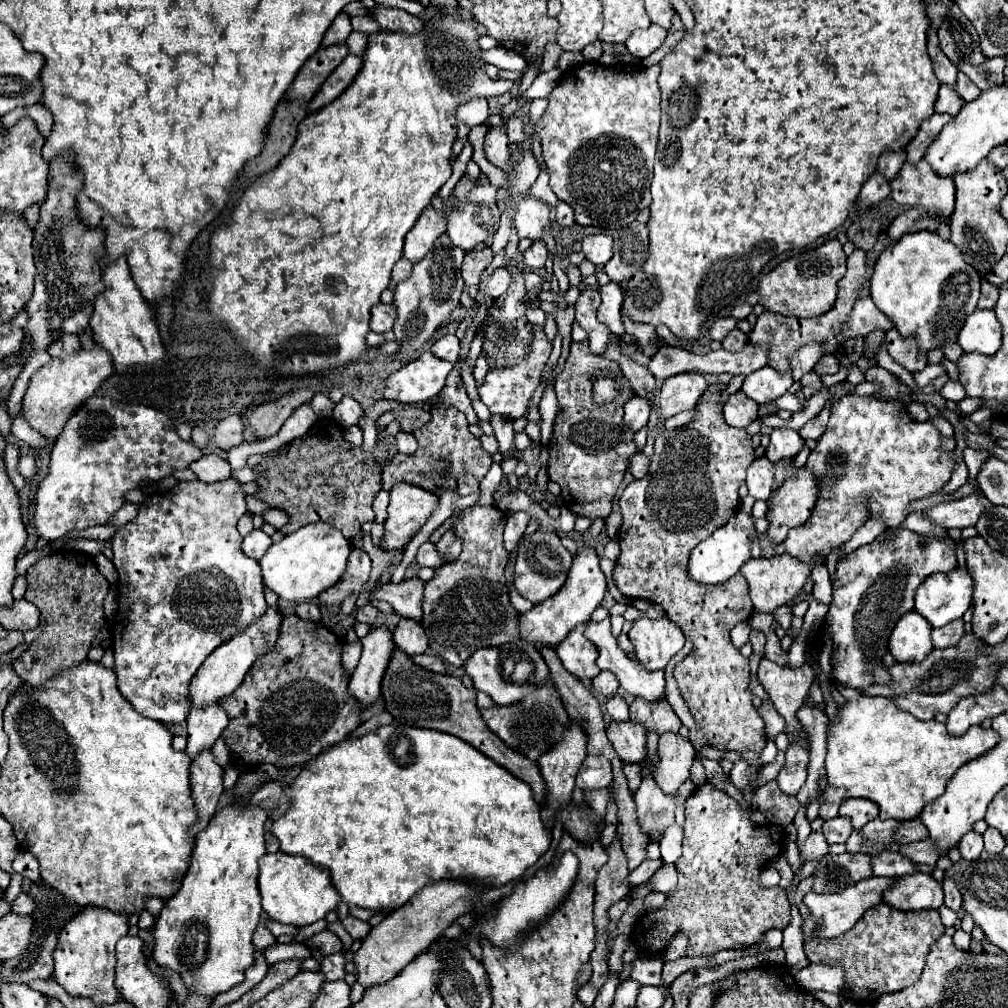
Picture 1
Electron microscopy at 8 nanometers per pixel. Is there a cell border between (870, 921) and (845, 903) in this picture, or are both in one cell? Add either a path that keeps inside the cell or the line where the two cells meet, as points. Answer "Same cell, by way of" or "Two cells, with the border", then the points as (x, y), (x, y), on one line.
Two cells, with the border (811, 914), (817, 923), (816, 935), (818, 937), (822, 939), (836, 938), (850, 930), (865, 912), (868, 912), (873, 906), (884, 901)

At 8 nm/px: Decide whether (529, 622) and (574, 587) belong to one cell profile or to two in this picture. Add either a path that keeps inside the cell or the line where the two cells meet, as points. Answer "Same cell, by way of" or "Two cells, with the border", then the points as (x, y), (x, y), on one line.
Same cell, by way of (543, 617)

